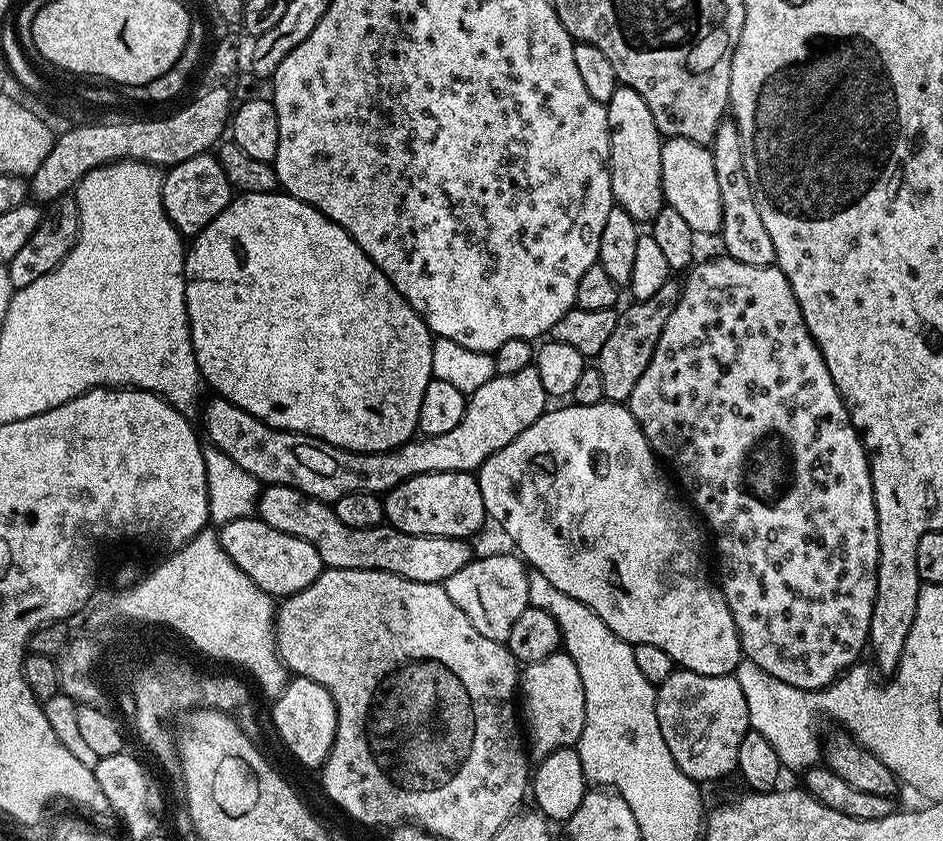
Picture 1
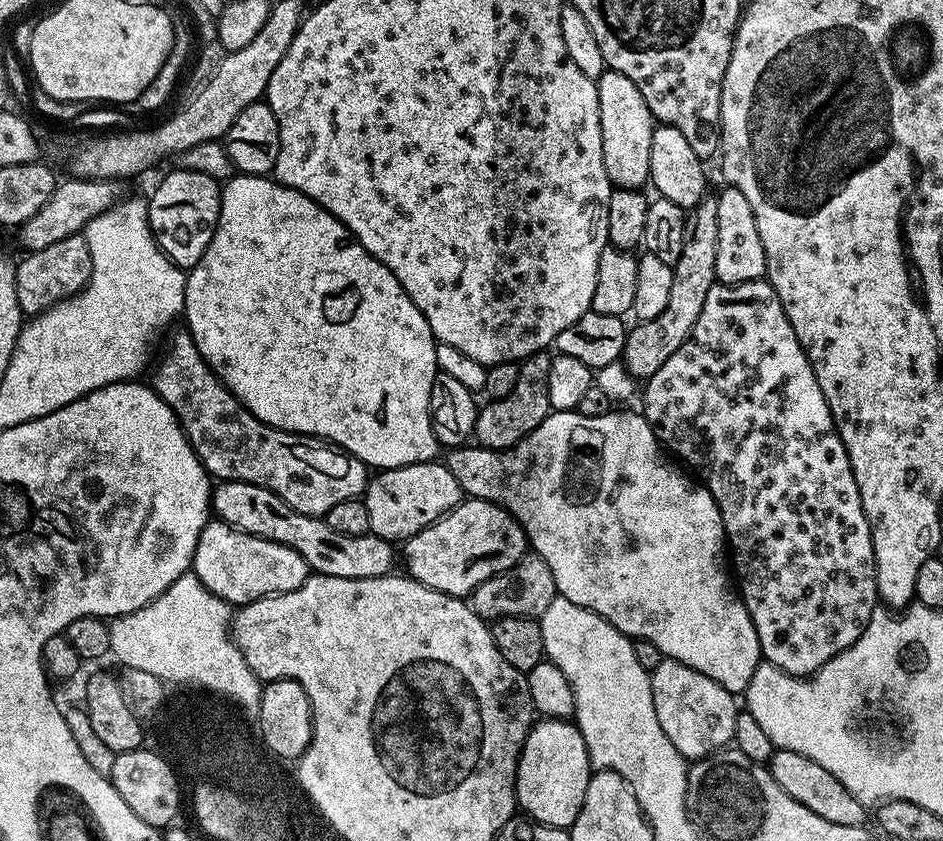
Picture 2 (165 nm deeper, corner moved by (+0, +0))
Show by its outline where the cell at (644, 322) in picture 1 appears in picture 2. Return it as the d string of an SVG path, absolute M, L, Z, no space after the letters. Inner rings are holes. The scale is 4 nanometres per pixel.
M712 194L691 209L687 217L686 242L682 246L682 258L672 270L674 283L670 285L670 298L666 301L666 310L658 314L658 318L641 320L628 328L628 337L624 343L622 363L625 371L637 381L647 381L649 376L658 374L659 368L668 361L690 338L694 326L698 322L698 314L702 314L702 305L706 303L706 294L710 294L710 286L717 283L714 258L718 258L718 202Z

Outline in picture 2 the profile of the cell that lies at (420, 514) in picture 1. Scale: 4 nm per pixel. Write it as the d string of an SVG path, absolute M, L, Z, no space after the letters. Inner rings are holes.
M429 462L377 471L369 479L362 499L366 515L370 518L371 535L381 536L383 540L403 542L458 506L462 493L447 463Z

